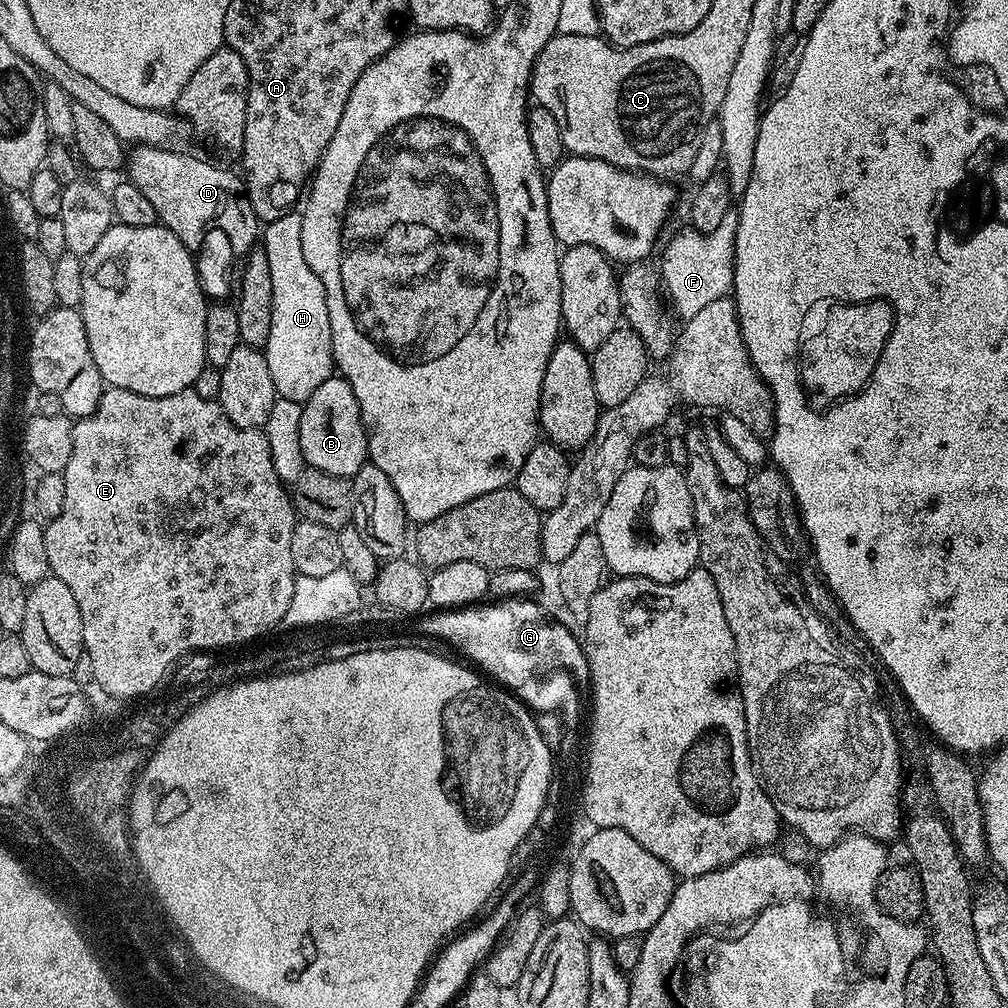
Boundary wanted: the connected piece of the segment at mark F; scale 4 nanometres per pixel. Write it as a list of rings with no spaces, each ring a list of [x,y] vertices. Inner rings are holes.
[[[737,213],[726,214],[718,228],[709,233],[700,233],[698,229],[684,226],[684,229],[664,248],[664,257],[658,263],[658,276],[662,281],[667,299],[672,299],[671,307],[676,307],[675,315],[687,318],[698,314],[710,302],[728,296],[733,291],[732,279],[736,269],[736,218]]]

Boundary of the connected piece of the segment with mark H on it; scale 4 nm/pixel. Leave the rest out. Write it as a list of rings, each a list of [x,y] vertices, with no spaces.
[[[293,210],[274,222],[264,224],[262,228],[262,247],[267,260],[270,262],[270,279],[272,285],[274,285],[274,319],[270,322],[270,338],[262,351],[266,358],[266,366],[270,366],[270,378],[274,378],[274,390],[277,396],[290,398],[290,402],[298,402],[303,405],[304,401],[310,398],[310,394],[314,394],[314,390],[318,390],[318,386],[322,386],[322,382],[326,382],[333,376],[334,365],[332,363],[332,339],[330,338],[330,310],[326,306],[326,290],[322,286],[322,278],[318,278],[318,274],[314,274],[314,270],[310,268],[310,262],[306,262],[306,254],[303,253],[301,213]]]

